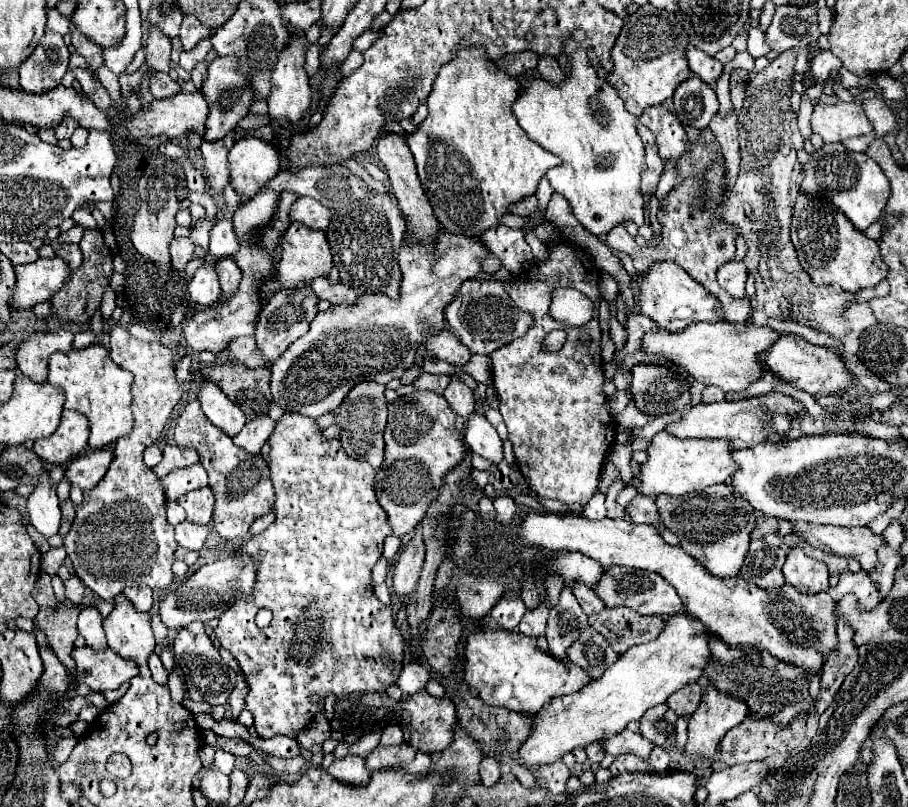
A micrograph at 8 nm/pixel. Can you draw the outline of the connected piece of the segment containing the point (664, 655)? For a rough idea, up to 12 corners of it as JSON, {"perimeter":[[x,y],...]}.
{"perimeter":[[689,614],[553,698],[525,768],[617,736],[697,682],[713,634]]}

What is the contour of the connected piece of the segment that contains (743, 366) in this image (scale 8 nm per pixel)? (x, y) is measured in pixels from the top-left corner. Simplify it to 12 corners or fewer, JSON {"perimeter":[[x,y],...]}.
{"perimeter":[[695,322],[641,350],[705,386],[741,392],[763,374],[769,326]]}

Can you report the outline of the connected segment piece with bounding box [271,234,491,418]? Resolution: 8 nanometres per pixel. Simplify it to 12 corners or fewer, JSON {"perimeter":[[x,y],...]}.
{"perimeter":[[407,236],[401,298],[319,312],[271,366],[287,412],[335,412],[387,384],[445,326],[489,254],[479,238]]}

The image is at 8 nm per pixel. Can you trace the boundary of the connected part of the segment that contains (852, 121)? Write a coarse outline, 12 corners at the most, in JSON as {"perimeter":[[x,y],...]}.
{"perimeter":[[855,102],[813,108],[823,142],[869,136],[873,126]]}

